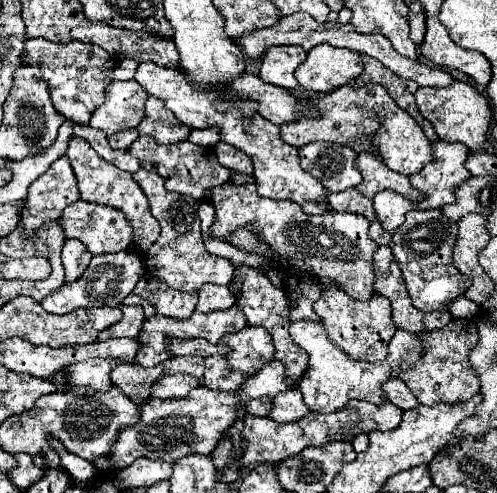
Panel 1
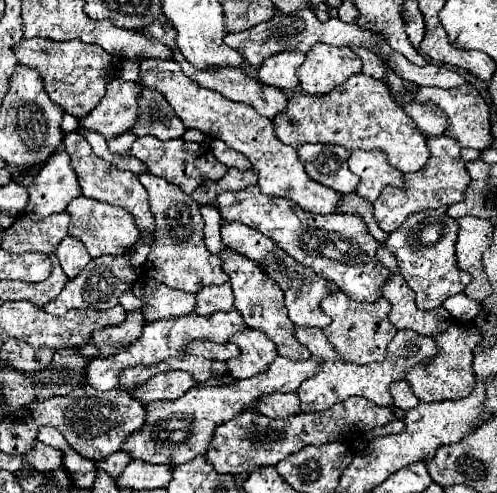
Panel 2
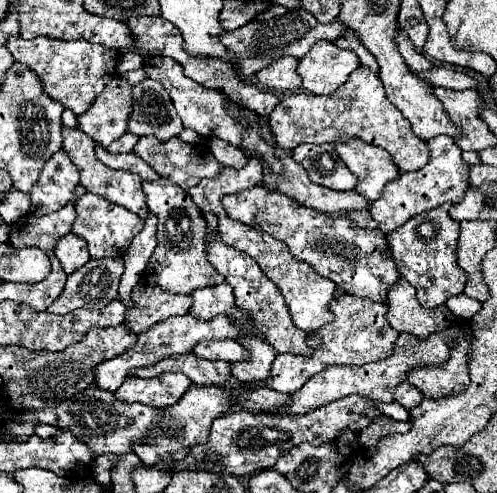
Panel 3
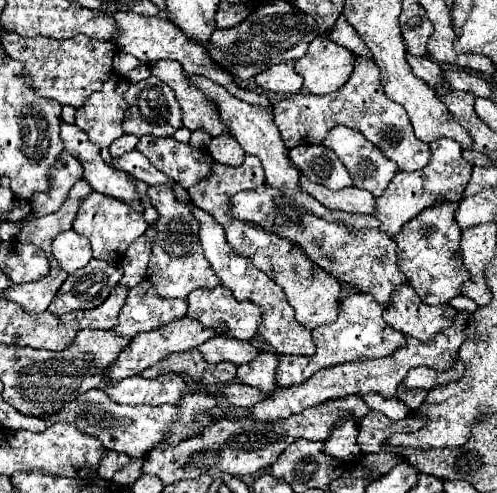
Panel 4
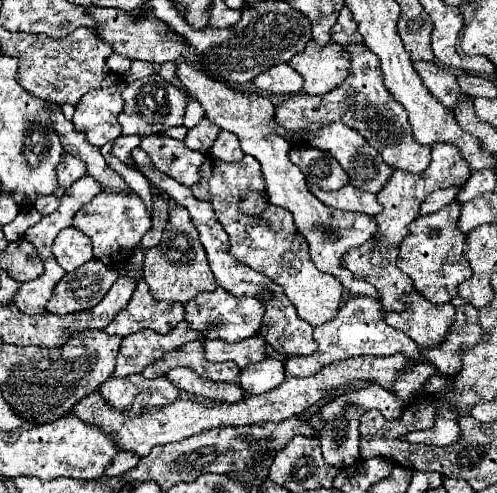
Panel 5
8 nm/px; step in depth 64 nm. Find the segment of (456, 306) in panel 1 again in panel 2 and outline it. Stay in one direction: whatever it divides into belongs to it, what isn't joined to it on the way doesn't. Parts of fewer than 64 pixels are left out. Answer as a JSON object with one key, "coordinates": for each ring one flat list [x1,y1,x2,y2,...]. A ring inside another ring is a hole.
{"coordinates":[[456,294,452,298,448,298,444,304,442,304,456,320,462,320,462,322,470,322,476,318,476,314,480,312,480,304,472,298,468,298,466,294]]}

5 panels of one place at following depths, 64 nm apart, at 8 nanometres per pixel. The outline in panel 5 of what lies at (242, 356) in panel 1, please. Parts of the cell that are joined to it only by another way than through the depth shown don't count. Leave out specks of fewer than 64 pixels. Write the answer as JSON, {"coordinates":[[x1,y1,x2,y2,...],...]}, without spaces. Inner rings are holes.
{"coordinates":[[266,356,262,362,250,364,240,370,240,386,250,394,264,394,284,380,284,364]]}

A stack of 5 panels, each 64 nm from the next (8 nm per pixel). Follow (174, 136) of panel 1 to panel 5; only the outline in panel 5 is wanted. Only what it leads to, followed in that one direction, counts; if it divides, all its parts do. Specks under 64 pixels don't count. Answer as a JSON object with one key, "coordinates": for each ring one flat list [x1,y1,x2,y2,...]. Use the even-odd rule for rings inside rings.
{"coordinates":[[152,74,148,78,140,78,136,82,130,82,126,90,122,92,124,98,124,110,118,116,118,122,122,126,122,134,138,134,138,136,150,136,150,134,162,134,168,128,182,126,184,108,186,108,186,96,180,88,168,84,166,80,160,80,160,76]]}

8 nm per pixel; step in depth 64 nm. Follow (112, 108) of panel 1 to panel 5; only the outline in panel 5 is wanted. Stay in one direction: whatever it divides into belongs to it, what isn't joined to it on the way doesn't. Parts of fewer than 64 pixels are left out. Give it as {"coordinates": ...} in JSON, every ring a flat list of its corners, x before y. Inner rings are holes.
{"coordinates":[[108,74,102,88,88,92,76,106,72,124,76,126,76,130,86,134,90,144,102,148,122,134,118,114,124,108,124,100,120,96,124,88,124,78,120,80,118,74]]}

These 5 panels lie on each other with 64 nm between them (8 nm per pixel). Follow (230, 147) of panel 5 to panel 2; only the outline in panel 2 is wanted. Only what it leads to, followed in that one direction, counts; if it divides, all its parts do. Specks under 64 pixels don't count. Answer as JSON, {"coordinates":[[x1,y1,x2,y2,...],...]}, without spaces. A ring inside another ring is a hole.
{"coordinates":[[212,140,210,148,212,148,214,156,216,156,222,164,226,164,228,168,238,168,238,170,248,170,248,168,252,168,250,160,248,160,244,154,240,154,240,152,236,152,236,150,232,150,232,148,228,148,222,140]]}

